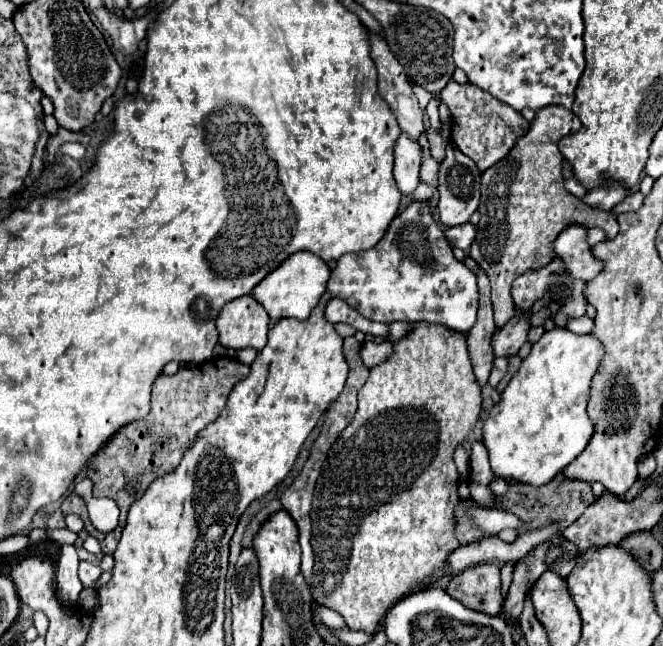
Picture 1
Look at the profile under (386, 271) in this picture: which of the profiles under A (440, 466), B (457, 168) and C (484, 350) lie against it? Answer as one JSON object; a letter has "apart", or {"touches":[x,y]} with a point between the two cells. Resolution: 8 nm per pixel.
{"A":{"touches":[441,325]},"B":{"touches":[438,221]},"C":{"touches":[478,294]}}

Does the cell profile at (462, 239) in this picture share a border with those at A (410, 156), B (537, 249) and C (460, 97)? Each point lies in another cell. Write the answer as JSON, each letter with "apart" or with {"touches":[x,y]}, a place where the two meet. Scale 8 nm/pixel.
{"A":"apart","B":{"touches":[475,238]},"C":"apart"}

